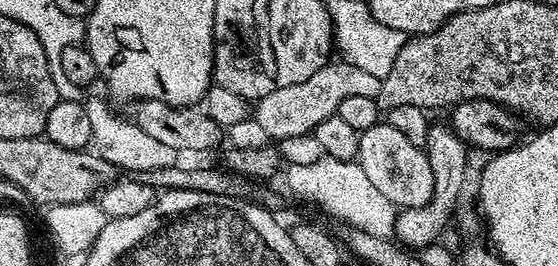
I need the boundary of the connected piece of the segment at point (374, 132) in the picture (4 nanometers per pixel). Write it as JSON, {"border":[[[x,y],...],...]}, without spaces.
{"border":[[[384,124],[362,130],[360,136],[356,161],[360,162],[363,172],[367,172],[371,184],[375,184],[375,188],[379,188],[379,192],[383,192],[383,196],[387,196],[387,200],[391,200],[393,206],[401,210],[418,209],[432,200],[433,191],[436,190],[435,180],[432,179],[431,165],[422,147],[411,144],[407,136],[402,136],[397,129]]]}

